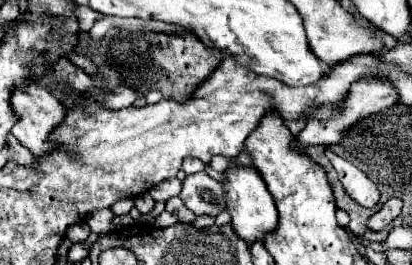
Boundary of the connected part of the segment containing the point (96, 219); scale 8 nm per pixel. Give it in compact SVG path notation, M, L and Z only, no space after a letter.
M99 209L99 211L93 211L89 217L87 217L87 225L91 227L93 233L109 233L111 231L111 219L113 219L113 213L111 209Z

